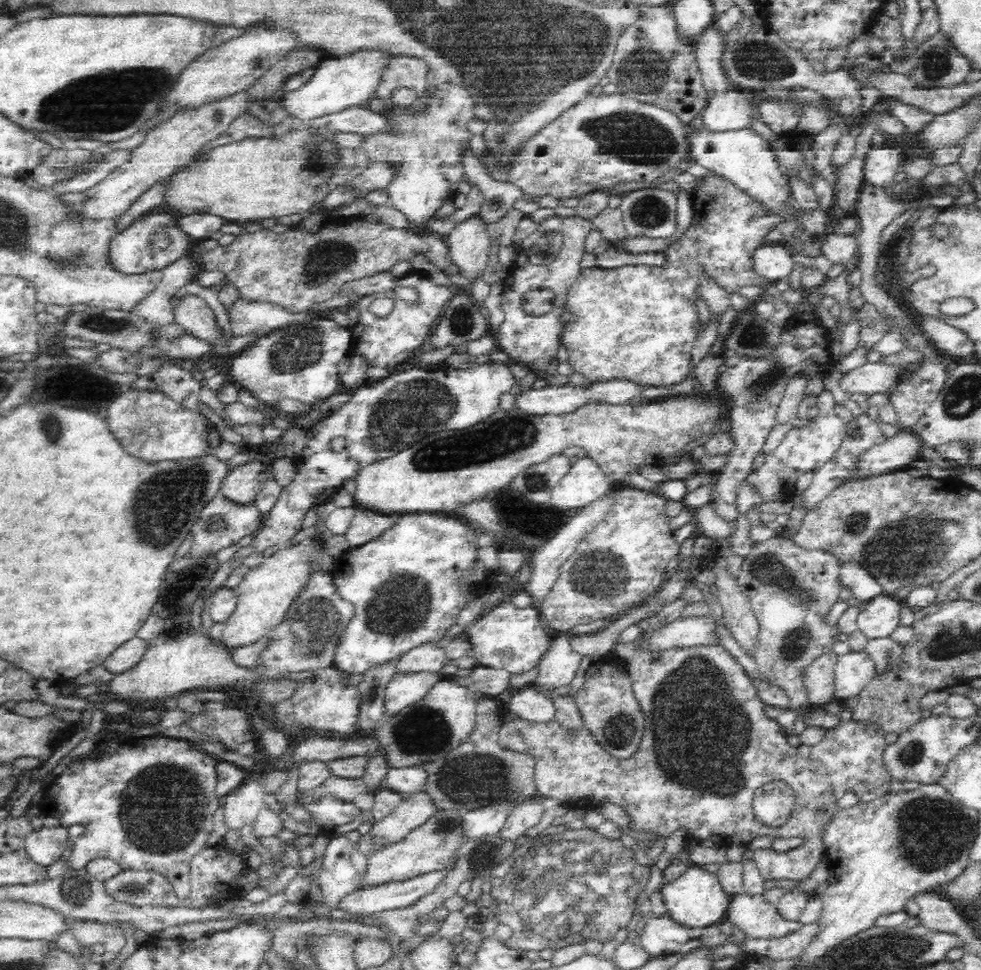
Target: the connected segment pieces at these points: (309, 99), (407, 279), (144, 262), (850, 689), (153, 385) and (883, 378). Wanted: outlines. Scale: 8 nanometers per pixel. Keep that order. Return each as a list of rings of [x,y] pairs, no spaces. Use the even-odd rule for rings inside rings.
[[[366,48],[344,55],[331,55],[329,58],[324,58],[321,64],[315,70],[312,80],[298,88],[295,91],[287,91],[283,98],[282,103],[286,106],[289,114],[295,114],[300,119],[310,118],[310,116],[318,116],[328,112],[338,112],[348,107],[359,107],[360,105],[368,104],[372,98],[378,97],[379,89],[382,88],[388,70],[392,70],[393,60],[397,57],[386,49]]]
[[[406,271],[397,279],[398,288],[413,290],[410,299],[400,297],[398,290],[384,293],[373,293],[360,296],[352,306],[358,312],[358,322],[351,331],[351,353],[362,357],[368,367],[392,368],[400,362],[406,362],[413,350],[416,349],[431,334],[432,324],[436,323],[444,304],[452,299],[450,286],[436,284],[429,276],[419,274],[417,271]],[[379,298],[389,298],[394,302],[394,307],[386,316],[376,316],[370,311],[370,304]]]
[[[160,208],[139,221],[134,221],[132,226],[112,237],[106,254],[106,263],[112,271],[126,276],[141,275],[148,271],[163,269],[184,256],[192,244],[174,225],[173,216],[174,214],[170,212],[162,212]]]
[[[848,651],[838,657],[834,667],[833,693],[837,698],[847,700],[856,697],[875,677],[875,666],[866,651]]]
[[[167,362],[156,374],[146,377],[138,377],[135,388],[150,392],[162,393],[174,399],[184,410],[192,414],[206,414],[200,408],[198,394],[200,394],[200,381],[192,377],[193,372],[187,372],[179,365]]]
[[[884,358],[878,362],[867,361],[843,376],[841,388],[850,393],[886,394],[894,390],[904,379],[915,375],[920,367],[919,362],[888,364]]]

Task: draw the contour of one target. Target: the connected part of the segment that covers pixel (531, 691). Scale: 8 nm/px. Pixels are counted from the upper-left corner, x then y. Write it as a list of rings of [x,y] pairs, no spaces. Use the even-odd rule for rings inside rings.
[[[538,685],[512,690],[508,708],[528,720],[546,720],[554,716],[552,701],[538,690]]]

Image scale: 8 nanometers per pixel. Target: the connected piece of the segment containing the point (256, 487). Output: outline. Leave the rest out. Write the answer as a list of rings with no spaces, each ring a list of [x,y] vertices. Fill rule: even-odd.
[[[250,461],[229,470],[218,494],[234,503],[250,506],[256,502],[270,469],[260,461]]]

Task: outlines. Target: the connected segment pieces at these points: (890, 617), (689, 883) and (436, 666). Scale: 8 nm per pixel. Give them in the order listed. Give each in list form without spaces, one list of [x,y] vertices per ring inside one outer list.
[[[884,592],[859,601],[857,630],[869,640],[889,636],[899,626],[900,604],[898,598],[886,596]]]
[[[688,864],[688,868],[678,878],[670,882],[664,881],[661,895],[668,909],[668,916],[691,927],[710,926],[724,918],[731,898],[731,895],[722,888],[716,873],[694,864]]]
[[[427,641],[426,643],[414,646],[406,651],[397,661],[396,665],[400,672],[410,672],[410,670],[433,670],[437,672],[448,662],[445,648],[438,646],[437,641]]]

